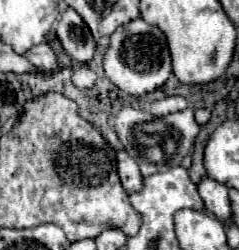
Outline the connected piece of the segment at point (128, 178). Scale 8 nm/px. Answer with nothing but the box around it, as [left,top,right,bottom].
[115,150,141,192]

